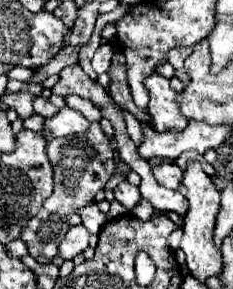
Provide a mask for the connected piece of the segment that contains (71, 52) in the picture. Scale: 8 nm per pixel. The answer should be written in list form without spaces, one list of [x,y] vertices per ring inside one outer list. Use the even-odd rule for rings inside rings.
[[[66,46],[48,62],[48,64],[42,66],[29,82],[40,83],[43,82],[47,77],[55,74],[59,74],[62,68],[66,66],[72,66],[78,63],[80,47],[69,47]]]

